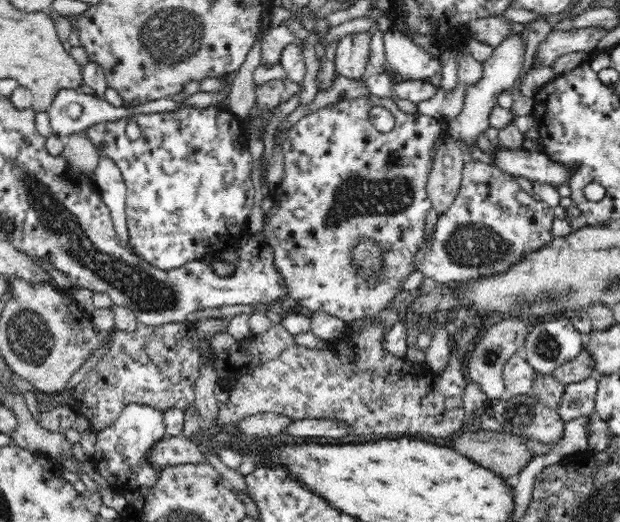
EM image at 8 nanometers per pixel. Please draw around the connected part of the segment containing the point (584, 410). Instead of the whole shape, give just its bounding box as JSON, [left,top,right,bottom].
[557,376,598,423]

